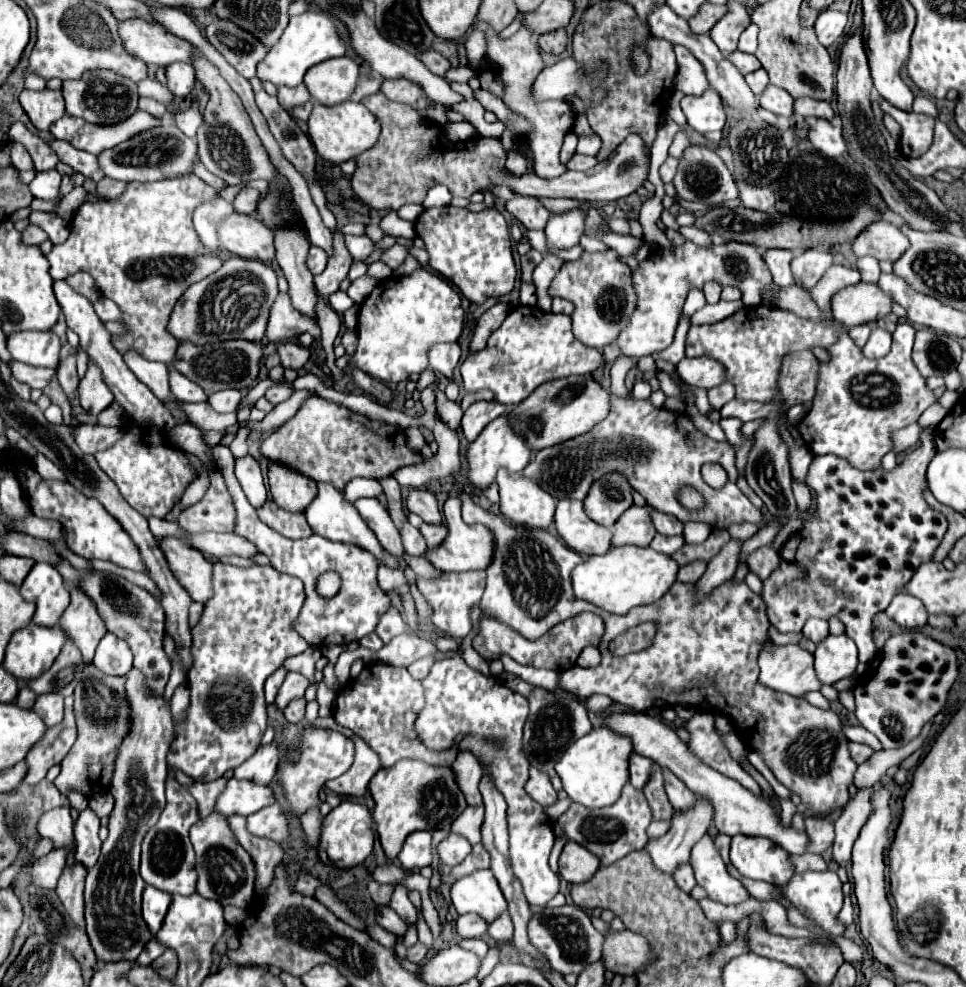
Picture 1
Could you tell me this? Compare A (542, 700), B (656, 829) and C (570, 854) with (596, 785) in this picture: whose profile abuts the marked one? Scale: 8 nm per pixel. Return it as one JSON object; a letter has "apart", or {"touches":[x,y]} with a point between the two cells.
{"A":{"touches":[563,754]},"B":"apart","C":"apart"}

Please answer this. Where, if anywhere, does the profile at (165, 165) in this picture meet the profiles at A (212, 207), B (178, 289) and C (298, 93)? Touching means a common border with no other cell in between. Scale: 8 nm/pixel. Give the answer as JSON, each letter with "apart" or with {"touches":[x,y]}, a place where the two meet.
{"A":"apart","B":{"touches":[159,180]},"C":"apart"}

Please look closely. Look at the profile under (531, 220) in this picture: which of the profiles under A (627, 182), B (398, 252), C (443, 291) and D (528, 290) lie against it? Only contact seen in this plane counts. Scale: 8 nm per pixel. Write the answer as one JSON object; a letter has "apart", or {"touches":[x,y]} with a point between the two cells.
{"A":{"touches":[528,195]},"B":"apart","C":"apart","D":"apart"}

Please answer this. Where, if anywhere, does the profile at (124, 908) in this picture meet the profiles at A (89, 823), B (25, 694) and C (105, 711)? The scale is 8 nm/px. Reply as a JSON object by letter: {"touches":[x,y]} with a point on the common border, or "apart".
{"A":{"touches":[98,857]},"B":"apart","C":{"touches":[128,731]}}

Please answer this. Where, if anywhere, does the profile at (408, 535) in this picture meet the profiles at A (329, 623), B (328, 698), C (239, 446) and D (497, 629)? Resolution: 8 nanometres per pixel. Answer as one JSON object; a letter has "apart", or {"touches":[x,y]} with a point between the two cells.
{"A":"apart","B":"apart","C":"apart","D":"apart"}

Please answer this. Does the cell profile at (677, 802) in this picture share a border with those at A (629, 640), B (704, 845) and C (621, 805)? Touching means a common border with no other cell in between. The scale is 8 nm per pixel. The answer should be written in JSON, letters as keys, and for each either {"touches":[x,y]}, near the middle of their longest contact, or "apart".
{"A":"apart","B":"apart","C":"apart"}

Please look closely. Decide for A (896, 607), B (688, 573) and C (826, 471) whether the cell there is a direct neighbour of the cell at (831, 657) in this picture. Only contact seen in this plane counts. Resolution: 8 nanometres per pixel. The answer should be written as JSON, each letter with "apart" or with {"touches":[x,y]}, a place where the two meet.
{"A":"apart","B":"apart","C":{"touches":[854,644]}}

